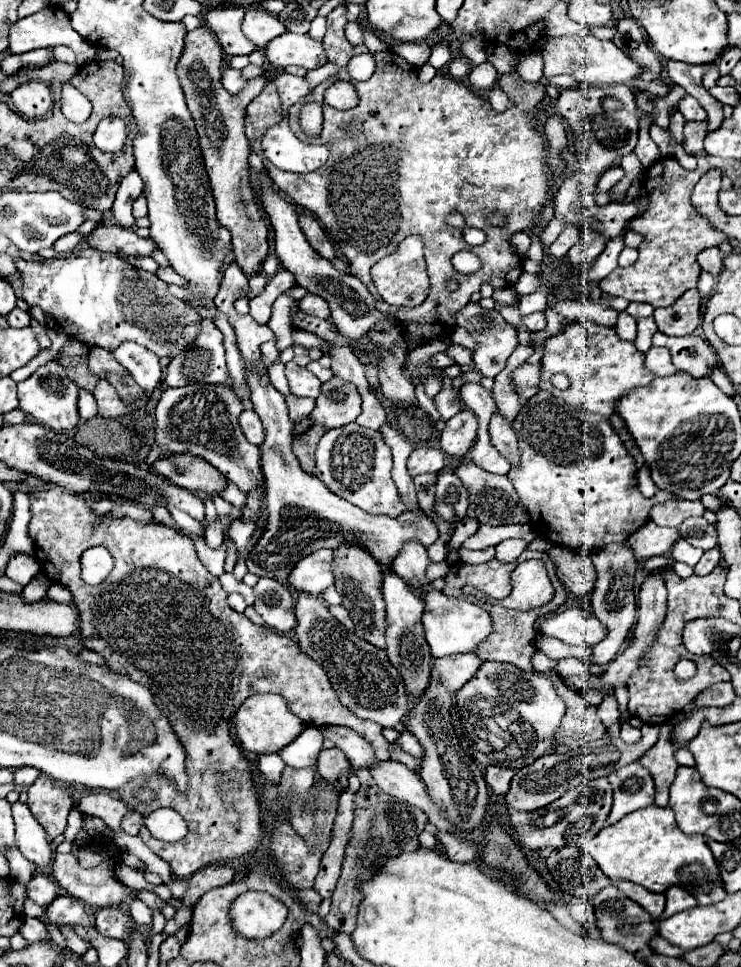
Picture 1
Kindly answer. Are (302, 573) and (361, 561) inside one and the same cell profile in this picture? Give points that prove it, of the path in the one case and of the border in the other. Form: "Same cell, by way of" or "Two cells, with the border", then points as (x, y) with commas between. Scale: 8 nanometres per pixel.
Two cells, with the border (334, 550), (334, 586)

